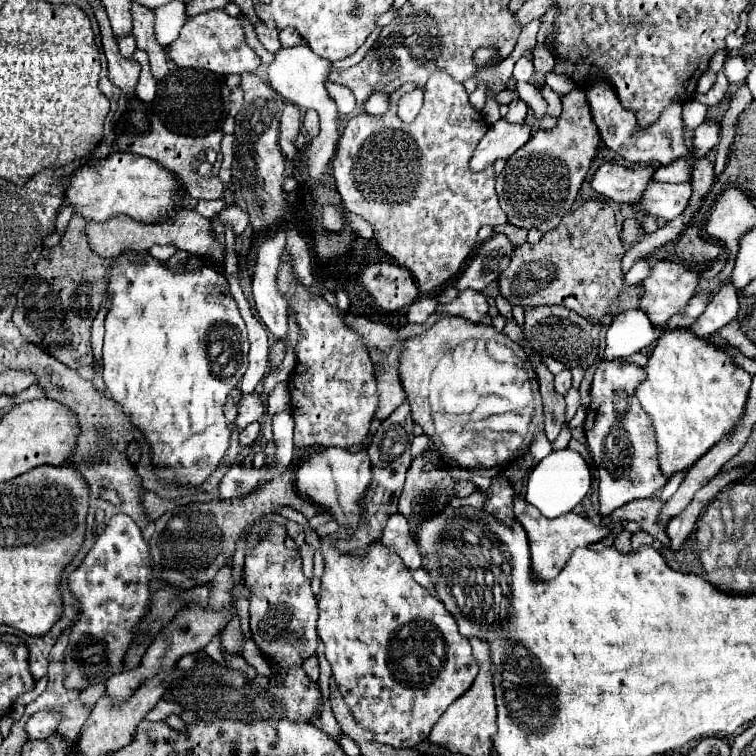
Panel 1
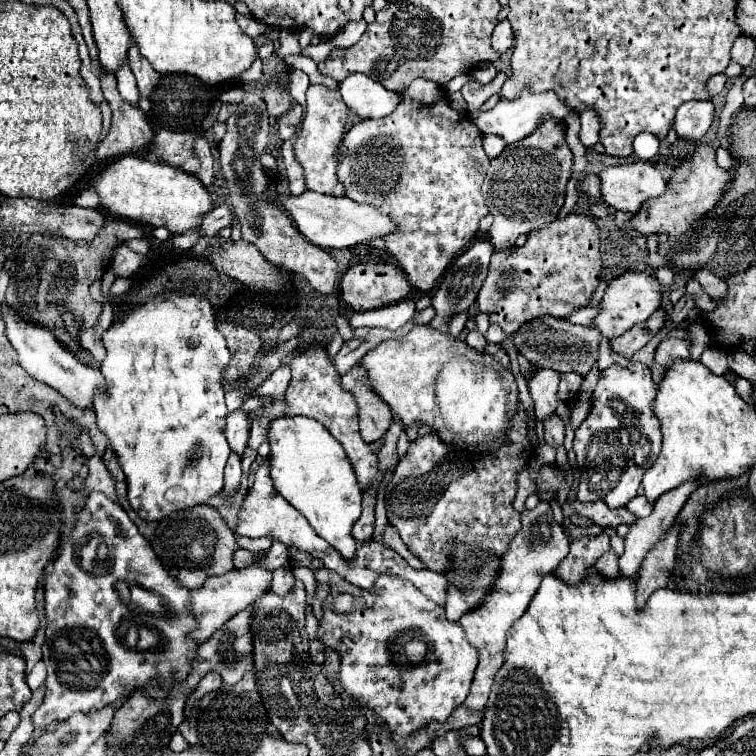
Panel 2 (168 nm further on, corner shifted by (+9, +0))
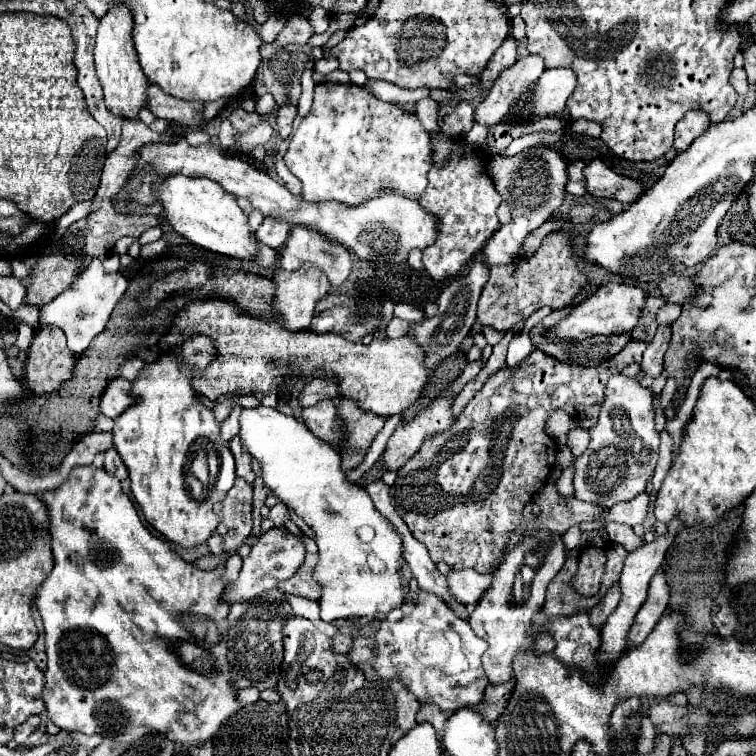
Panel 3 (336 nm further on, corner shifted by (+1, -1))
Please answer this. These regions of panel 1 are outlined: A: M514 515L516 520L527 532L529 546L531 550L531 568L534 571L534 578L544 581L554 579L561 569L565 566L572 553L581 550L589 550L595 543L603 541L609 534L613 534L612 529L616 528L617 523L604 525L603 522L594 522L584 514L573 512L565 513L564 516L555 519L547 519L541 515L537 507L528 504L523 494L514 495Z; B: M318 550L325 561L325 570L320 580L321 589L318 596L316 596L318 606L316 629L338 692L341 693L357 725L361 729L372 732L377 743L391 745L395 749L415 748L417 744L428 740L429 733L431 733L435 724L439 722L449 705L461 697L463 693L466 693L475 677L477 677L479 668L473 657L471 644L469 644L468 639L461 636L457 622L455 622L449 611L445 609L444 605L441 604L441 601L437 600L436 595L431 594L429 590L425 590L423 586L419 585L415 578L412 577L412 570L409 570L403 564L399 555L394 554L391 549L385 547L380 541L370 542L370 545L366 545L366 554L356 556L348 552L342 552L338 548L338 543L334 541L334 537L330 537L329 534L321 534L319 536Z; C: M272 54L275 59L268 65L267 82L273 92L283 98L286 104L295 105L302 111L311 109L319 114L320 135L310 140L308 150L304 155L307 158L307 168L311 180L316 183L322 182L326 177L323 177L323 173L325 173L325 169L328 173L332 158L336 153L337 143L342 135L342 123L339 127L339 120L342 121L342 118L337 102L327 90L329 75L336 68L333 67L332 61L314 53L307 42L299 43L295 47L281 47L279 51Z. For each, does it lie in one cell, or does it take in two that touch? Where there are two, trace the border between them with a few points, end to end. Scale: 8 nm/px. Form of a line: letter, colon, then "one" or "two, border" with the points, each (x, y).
A: one
B: one
C: one

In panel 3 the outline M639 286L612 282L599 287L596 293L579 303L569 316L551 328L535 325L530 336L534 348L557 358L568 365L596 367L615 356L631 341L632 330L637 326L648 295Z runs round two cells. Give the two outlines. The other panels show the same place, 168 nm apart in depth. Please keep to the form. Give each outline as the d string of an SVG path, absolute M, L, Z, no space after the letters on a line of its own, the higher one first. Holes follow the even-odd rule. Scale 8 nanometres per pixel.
M612 282L599 287L596 293L579 303L569 316L549 328L549 337L554 340L583 340L588 336L627 334L637 326L648 295L639 286Z
M542 325L531 328L530 336L534 348L557 358L568 365L596 367L615 356L631 341L631 333L594 335L583 340L554 340L549 337L549 329Z

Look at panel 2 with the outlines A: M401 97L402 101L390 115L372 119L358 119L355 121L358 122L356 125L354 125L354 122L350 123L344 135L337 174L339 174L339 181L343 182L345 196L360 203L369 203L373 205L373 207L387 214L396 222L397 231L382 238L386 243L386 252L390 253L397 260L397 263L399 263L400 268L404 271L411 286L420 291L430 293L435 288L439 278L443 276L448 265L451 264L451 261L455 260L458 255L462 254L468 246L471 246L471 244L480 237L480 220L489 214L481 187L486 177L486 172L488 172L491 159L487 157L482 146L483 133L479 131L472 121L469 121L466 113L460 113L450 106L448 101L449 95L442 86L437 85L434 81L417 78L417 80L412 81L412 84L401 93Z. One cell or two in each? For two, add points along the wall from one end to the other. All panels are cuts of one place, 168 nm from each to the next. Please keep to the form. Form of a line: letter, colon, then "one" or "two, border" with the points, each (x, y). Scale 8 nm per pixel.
A: one

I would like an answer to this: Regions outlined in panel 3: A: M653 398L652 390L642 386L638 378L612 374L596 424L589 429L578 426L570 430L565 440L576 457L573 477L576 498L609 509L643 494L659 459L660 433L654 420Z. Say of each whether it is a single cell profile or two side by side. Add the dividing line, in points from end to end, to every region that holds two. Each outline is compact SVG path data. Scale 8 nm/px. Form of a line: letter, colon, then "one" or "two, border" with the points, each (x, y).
A: two, border (588, 429), (588, 445), (576, 457)

